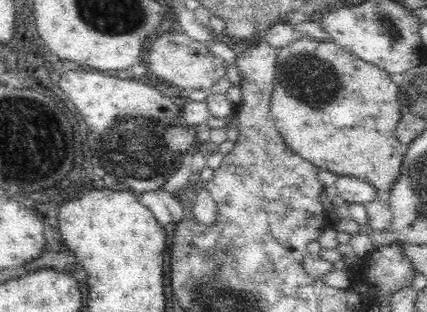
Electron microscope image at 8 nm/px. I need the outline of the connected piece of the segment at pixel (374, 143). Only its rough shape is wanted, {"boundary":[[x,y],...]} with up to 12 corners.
{"boundary":[[331,40],[278,50],[271,117],[314,166],[388,195],[398,80]]}

